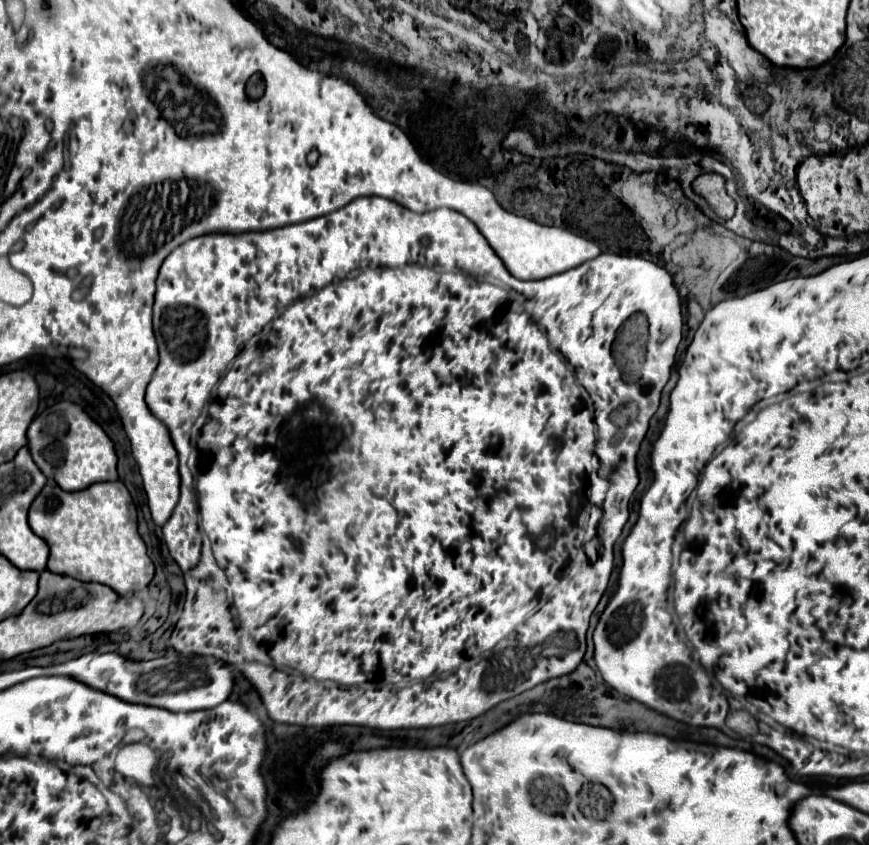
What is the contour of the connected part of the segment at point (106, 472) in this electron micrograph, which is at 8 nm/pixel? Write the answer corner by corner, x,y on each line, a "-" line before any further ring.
58,402
44,412
36,414
32,424
28,426
28,450
40,472
46,478
56,480
64,492
78,492
88,488
94,482
118,480
116,472
116,452
112,440
104,434
104,430
90,420
90,416
72,402

